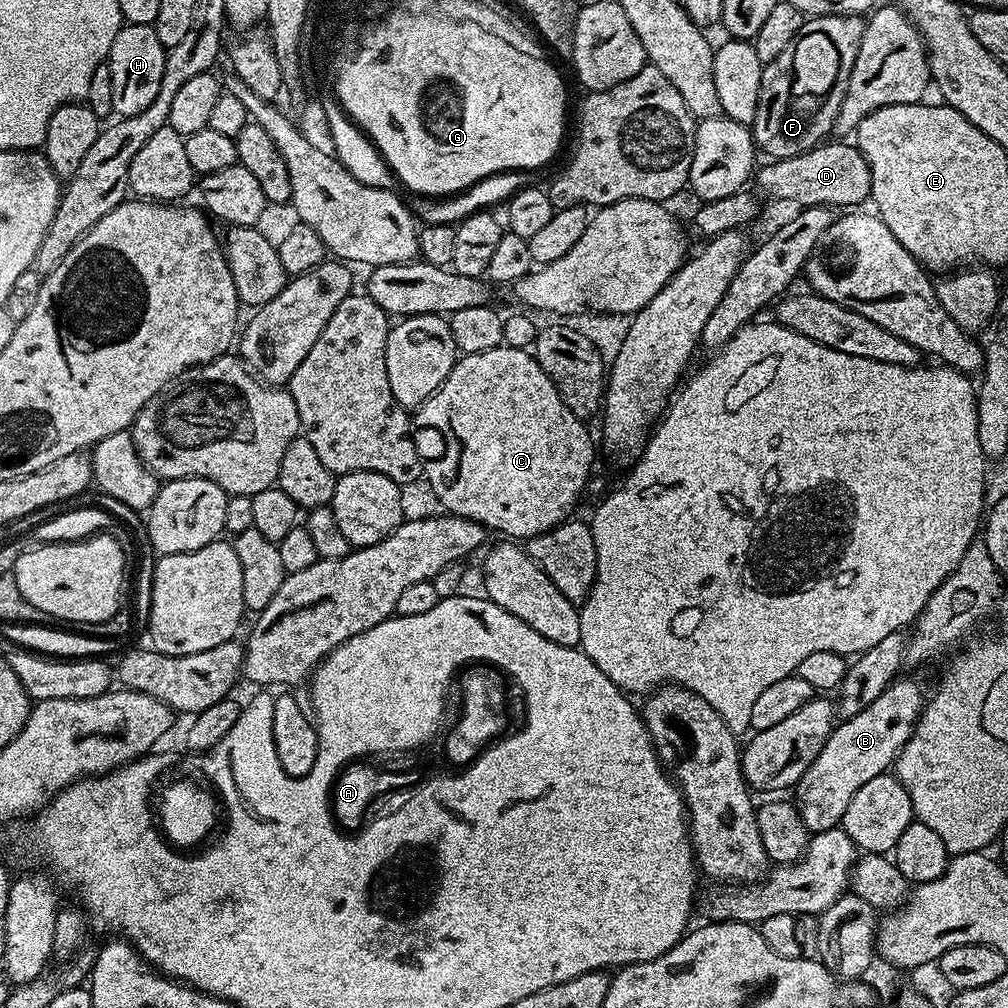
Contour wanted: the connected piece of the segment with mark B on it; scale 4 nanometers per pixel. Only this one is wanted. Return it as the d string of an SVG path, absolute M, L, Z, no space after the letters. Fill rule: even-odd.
M904 679L893 680L890 687L882 690L882 694L878 694L878 698L874 698L874 702L870 702L870 706L866 706L866 710L854 714L854 718L840 720L832 729L830 738L826 738L826 746L822 746L818 758L814 758L814 762L810 762L806 774L802 774L802 778L794 789L794 803L798 814L802 814L802 822L806 822L809 833L825 832L837 827L843 821L846 806L850 806L852 795L858 790L862 790L862 786L866 786L866 782L870 782L870 778L885 775L895 765L896 759L900 757L902 746L906 746L910 734L916 729L920 711L924 709L926 703L926 692L924 696L919 682Z

